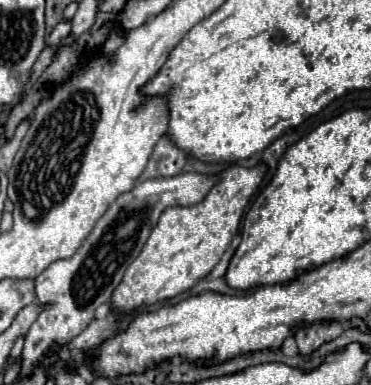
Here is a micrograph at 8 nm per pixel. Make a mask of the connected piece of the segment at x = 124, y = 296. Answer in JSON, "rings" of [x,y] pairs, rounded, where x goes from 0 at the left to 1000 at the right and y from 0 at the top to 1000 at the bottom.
{"rings":[[[695,421],[679,436],[625,426],[588,452],[588,473],[566,488],[544,525],[501,540],[447,540],[377,665],[345,691],[329,738],[307,753],[302,800],[350,810],[372,795],[420,790],[512,753],[539,722],[561,717],[631,623],[658,540],[706,478],[717,442],[722,431],[712,421]]]}

